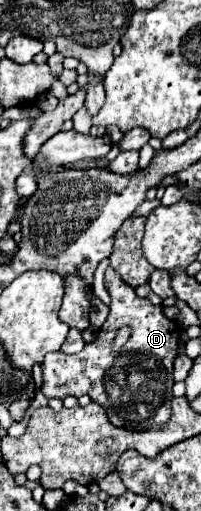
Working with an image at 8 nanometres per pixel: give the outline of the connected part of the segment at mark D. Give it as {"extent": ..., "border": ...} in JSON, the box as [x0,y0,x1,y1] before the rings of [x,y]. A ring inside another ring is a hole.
{"extent":[41,267,181,431],"border":[[[111,267],[105,271],[105,287],[111,295],[111,305],[109,305],[111,311],[109,311],[109,317],[103,323],[103,327],[97,331],[97,339],[87,343],[85,349],[75,355],[65,355],[63,351],[47,353],[47,357],[43,361],[43,387],[41,387],[41,391],[49,399],[51,397],[63,399],[65,395],[75,395],[75,397],[89,395],[95,403],[99,403],[107,411],[109,421],[121,429],[131,429],[131,431],[159,429],[159,427],[167,425],[167,421],[171,417],[173,359],[177,357],[177,351],[179,351],[181,327],[163,315],[163,307],[157,307],[151,301],[139,297],[135,293],[135,289],[129,287],[117,273],[111,273]],[[121,327],[129,327],[131,337],[123,345],[123,349],[115,353],[111,347],[113,347],[113,339]]]}

